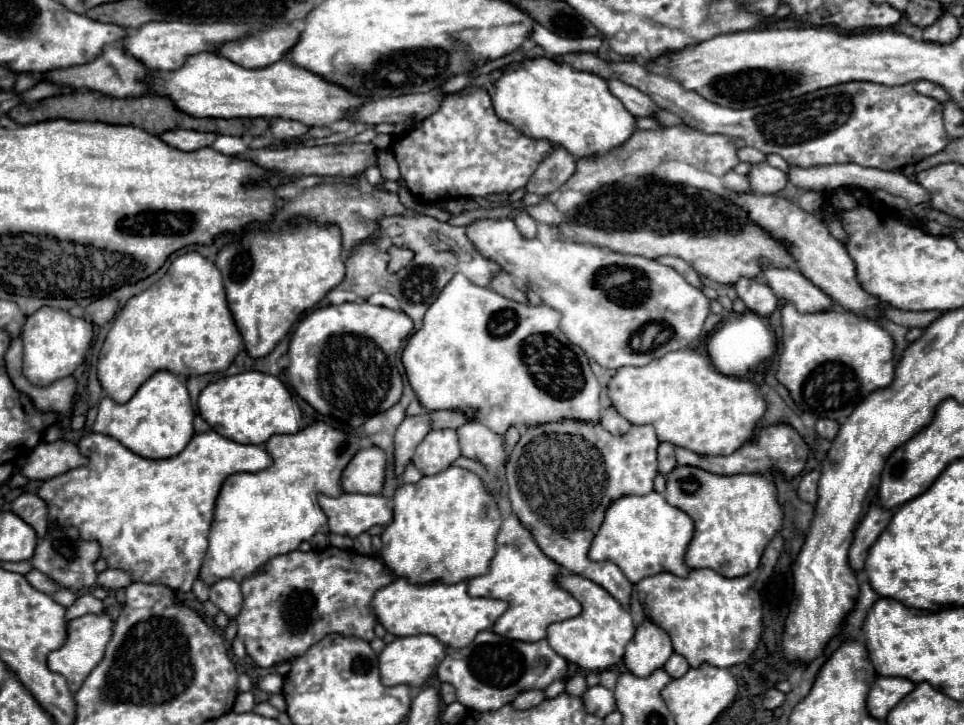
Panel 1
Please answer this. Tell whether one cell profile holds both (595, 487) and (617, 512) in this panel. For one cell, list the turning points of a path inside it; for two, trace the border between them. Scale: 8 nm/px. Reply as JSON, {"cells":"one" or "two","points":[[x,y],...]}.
{"cells":"two","points":[[592,543],[598,529],[602,526],[608,507],[614,501],[617,501],[624,495],[640,496],[651,492]]}

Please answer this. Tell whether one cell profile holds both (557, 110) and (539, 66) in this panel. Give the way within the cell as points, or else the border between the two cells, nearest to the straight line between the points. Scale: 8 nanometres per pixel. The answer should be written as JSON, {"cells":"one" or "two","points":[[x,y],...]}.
{"cells":"one","points":[[567,92]]}

